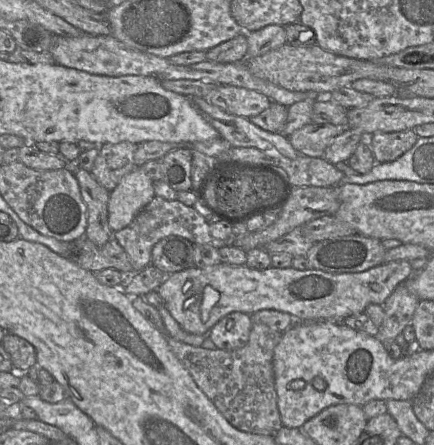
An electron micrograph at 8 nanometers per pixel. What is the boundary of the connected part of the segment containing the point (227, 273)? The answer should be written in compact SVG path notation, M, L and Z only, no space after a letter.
M406 260L382 263L358 273L330 273L318 269L297 270L293 267L269 267L257 270L246 265L218 265L197 268L192 266L182 271L166 275L166 279L156 291L164 301L164 307L187 332L205 334L223 317L231 312L243 312L249 315L272 309L287 312L297 321L342 320L345 317L364 313L369 304L383 305L388 296L400 284L404 284L414 274L411 263Z

